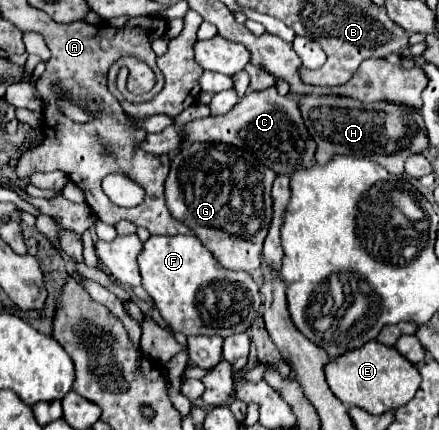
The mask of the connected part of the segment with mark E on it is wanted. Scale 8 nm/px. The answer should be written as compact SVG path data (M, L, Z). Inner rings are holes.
M370 340L362 348L348 350L346 354L342 354L338 358L330 358L328 364L324 366L324 372L326 372L328 386L336 394L336 398L340 398L348 406L364 408L370 414L384 414L386 410L394 410L394 408L400 408L400 406L408 404L408 400L414 398L414 394L420 386L420 372L416 370L416 366L410 364L396 348L386 348L378 340Z

